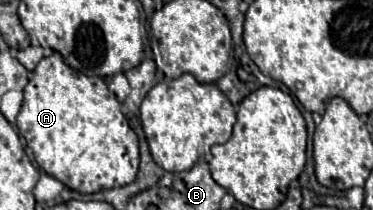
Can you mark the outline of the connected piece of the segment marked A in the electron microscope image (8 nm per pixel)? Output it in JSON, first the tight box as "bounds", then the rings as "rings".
{"bounds":[16,53,140,193],"rings":[[[60,53],[44,57],[32,73],[32,79],[24,87],[24,103],[16,119],[16,127],[26,139],[34,153],[36,163],[52,177],[62,181],[68,189],[80,193],[96,193],[100,189],[122,187],[136,179],[140,165],[140,153],[136,143],[136,133],[130,129],[126,117],[122,115],[122,105],[116,95],[108,89],[102,77],[84,75],[68,67]]]}

